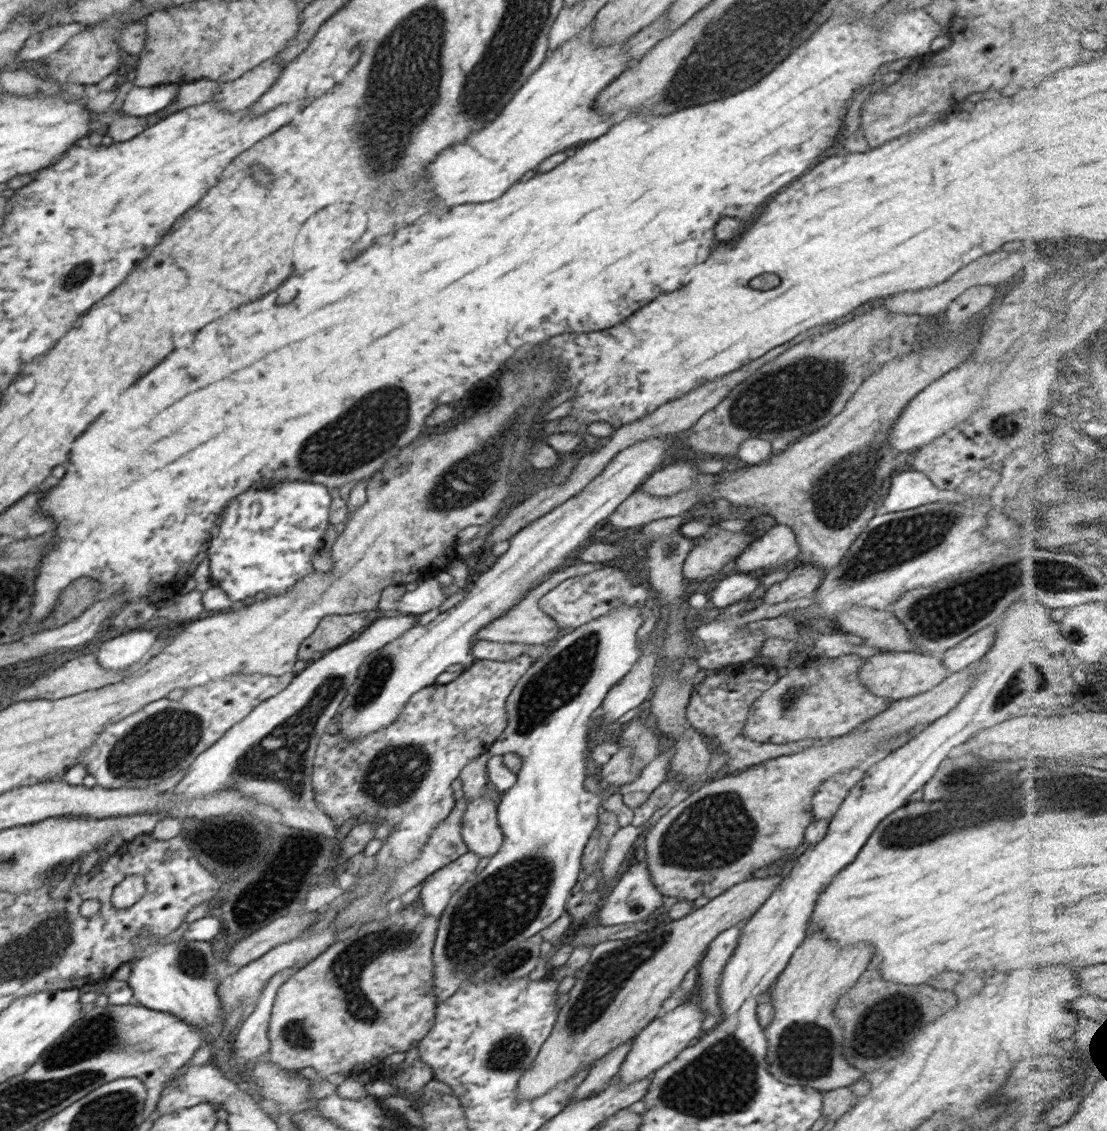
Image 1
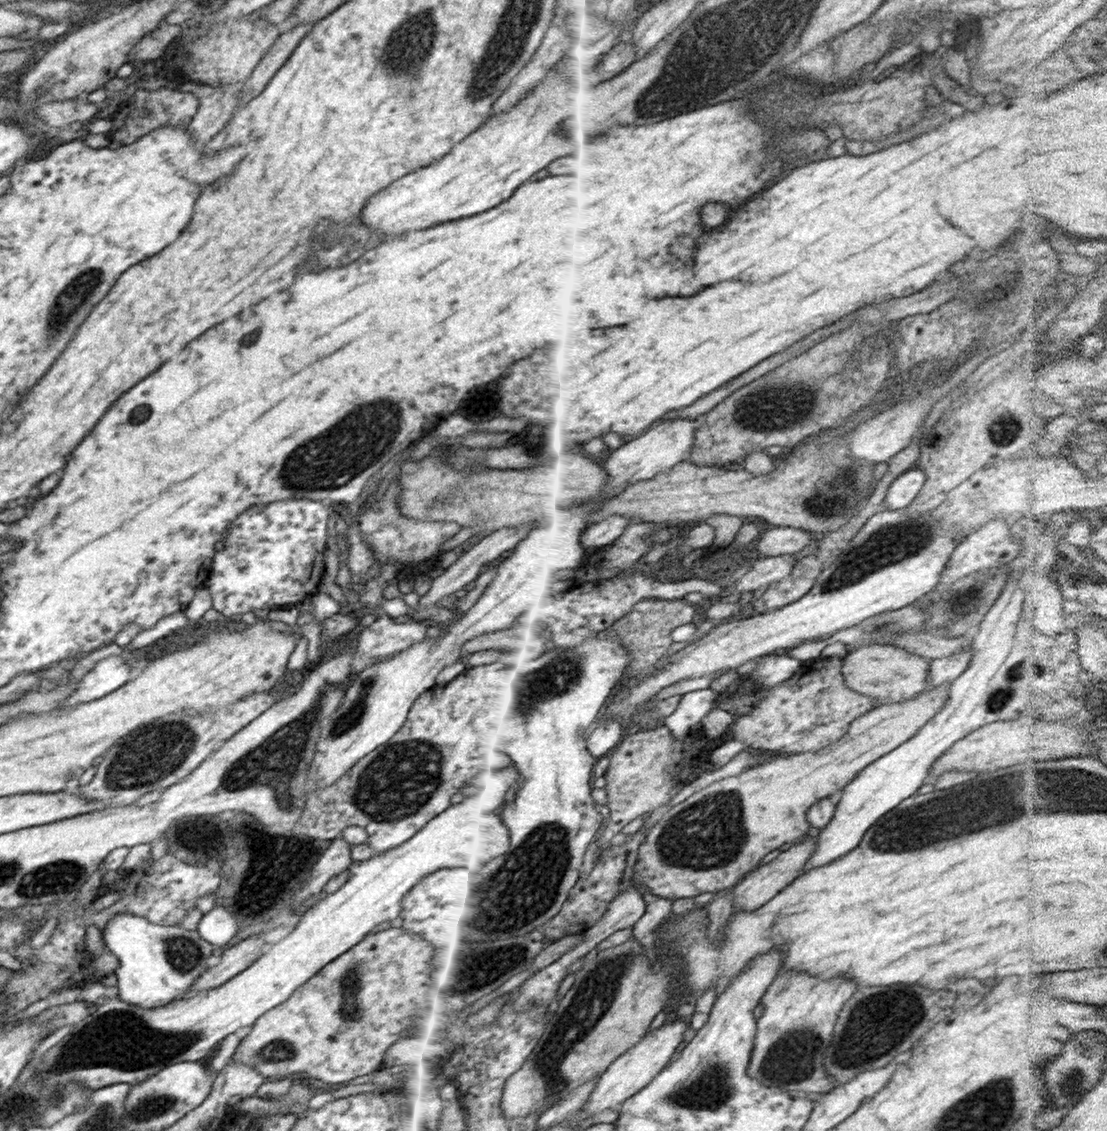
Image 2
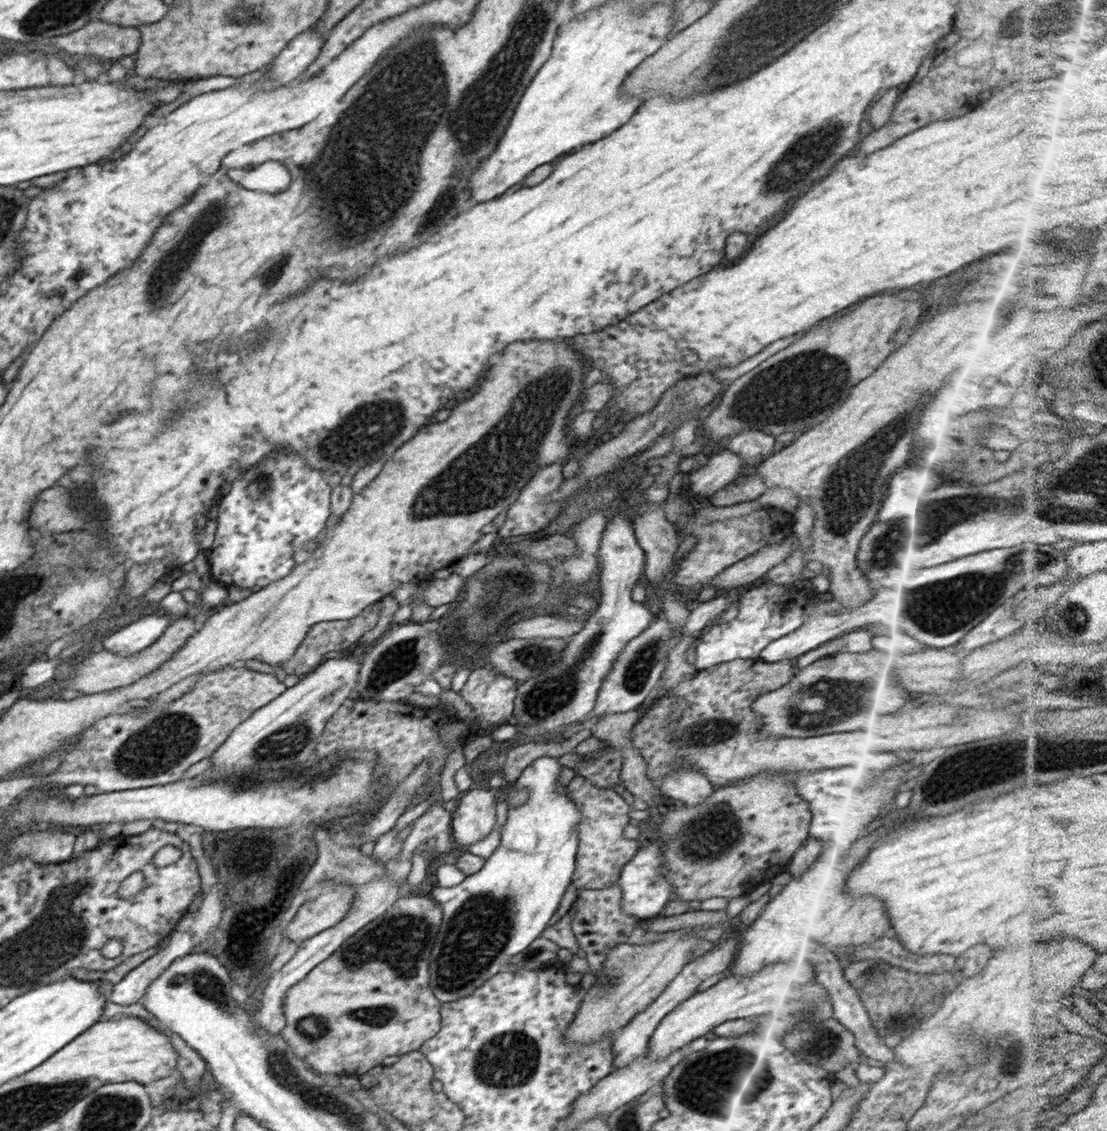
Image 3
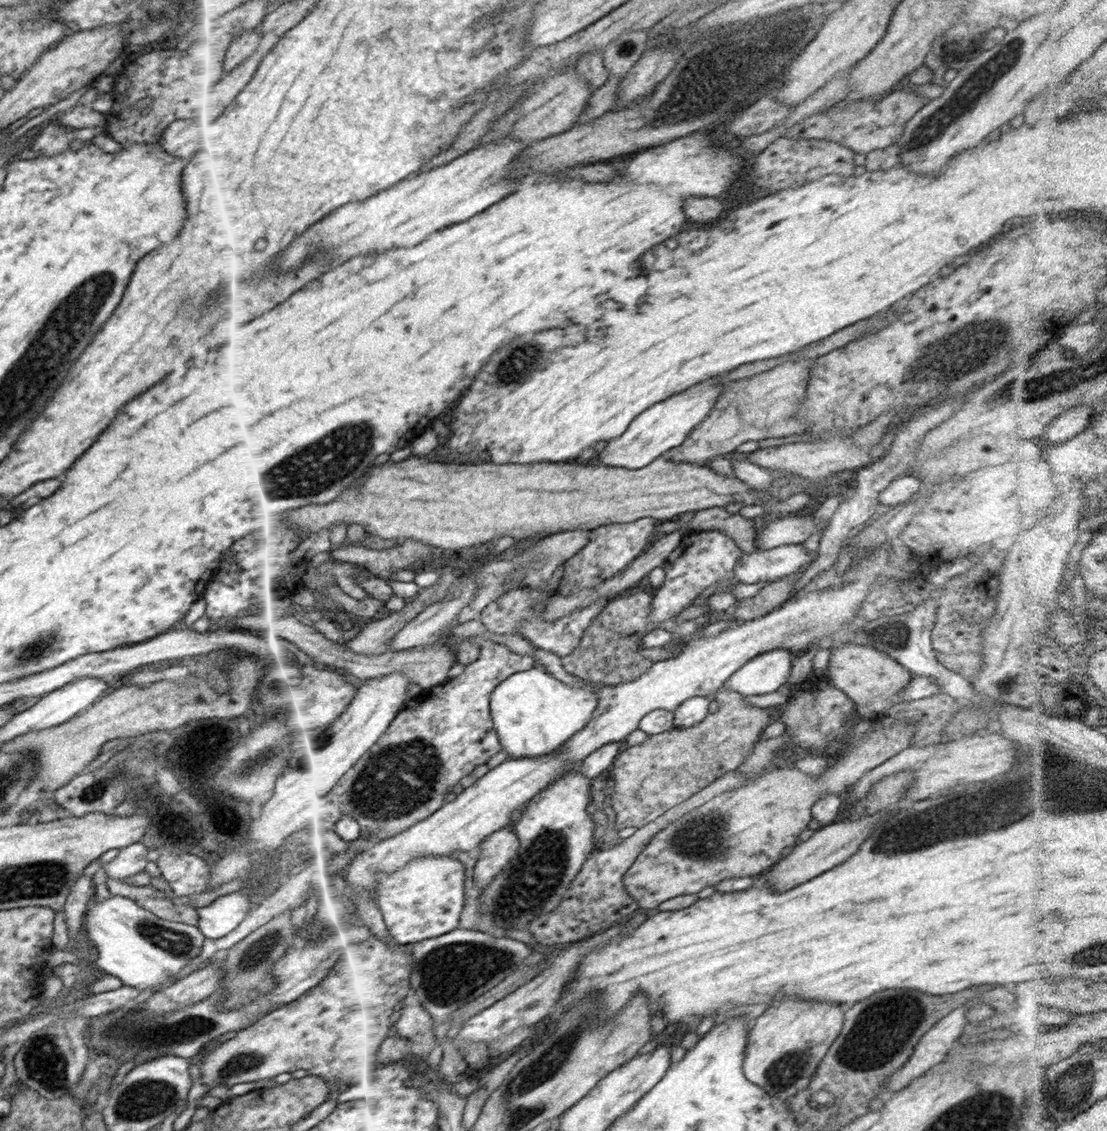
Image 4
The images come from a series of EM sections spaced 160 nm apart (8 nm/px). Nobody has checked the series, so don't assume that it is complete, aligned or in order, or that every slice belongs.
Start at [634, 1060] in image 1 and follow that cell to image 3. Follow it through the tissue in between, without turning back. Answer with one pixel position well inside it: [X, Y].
[743, 997]

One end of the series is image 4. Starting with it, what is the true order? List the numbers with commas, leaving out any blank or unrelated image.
4, 2, 1, 3

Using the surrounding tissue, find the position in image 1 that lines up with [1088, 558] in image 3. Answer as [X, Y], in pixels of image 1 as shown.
[1086, 563]

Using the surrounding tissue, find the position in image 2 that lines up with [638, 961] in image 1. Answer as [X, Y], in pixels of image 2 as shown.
[639, 957]

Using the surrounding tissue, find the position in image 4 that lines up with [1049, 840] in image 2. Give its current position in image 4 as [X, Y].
[1057, 840]

